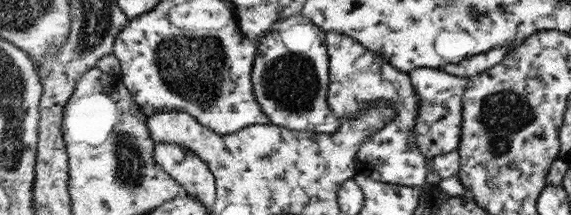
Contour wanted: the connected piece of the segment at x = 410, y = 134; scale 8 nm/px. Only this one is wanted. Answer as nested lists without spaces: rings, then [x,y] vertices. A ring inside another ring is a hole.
[[[327,31],[325,32],[326,44],[328,47],[328,54],[330,59],[330,83],[329,83],[329,91],[328,91],[328,104],[329,107],[333,110],[333,112],[341,119],[343,123],[346,123],[348,120],[353,120],[354,118],[362,117],[364,114],[368,113],[369,107],[373,106],[373,103],[376,100],[384,100],[387,104],[390,104],[392,107],[395,107],[397,114],[395,118],[387,123],[384,127],[381,127],[378,131],[371,133],[362,145],[358,148],[358,153],[355,157],[356,160],[356,173],[360,175],[370,176],[371,178],[376,178],[378,181],[389,183],[389,184],[402,184],[406,187],[414,187],[414,186],[424,186],[428,179],[428,159],[426,159],[425,155],[422,155],[422,152],[418,149],[418,146],[415,142],[415,131],[413,127],[416,125],[418,119],[418,113],[420,110],[420,96],[417,94],[416,88],[413,86],[412,80],[409,78],[409,74],[402,73],[397,67],[394,67],[383,55],[374,53],[370,51],[369,48],[364,47],[361,43],[358,43],[354,38],[348,37],[347,35],[342,35],[340,32],[335,31]]]

